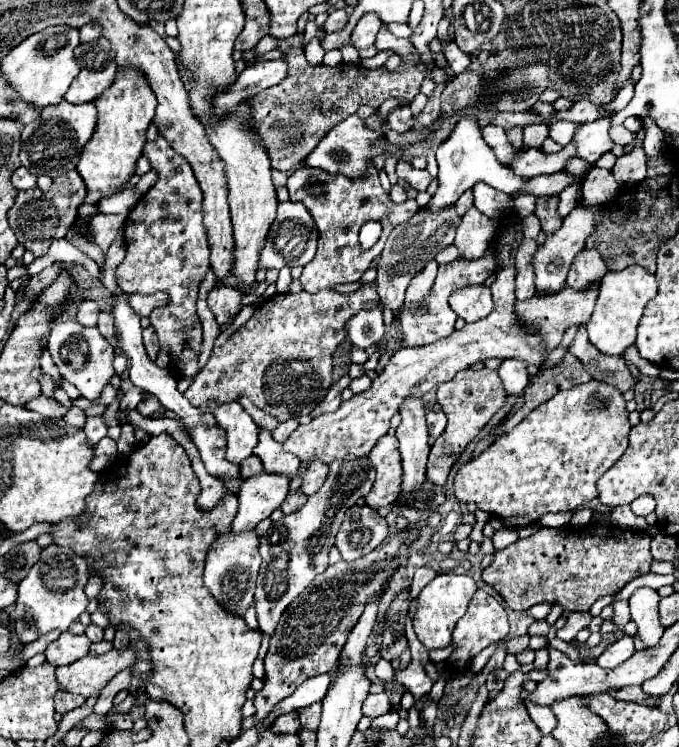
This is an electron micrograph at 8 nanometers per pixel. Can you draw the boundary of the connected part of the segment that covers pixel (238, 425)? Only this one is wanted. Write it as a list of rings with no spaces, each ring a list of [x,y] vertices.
[[[211,401],[211,413],[215,415],[217,423],[227,429],[227,461],[245,461],[257,445],[259,427],[255,425],[255,421],[245,413],[245,409],[237,401],[221,405]]]

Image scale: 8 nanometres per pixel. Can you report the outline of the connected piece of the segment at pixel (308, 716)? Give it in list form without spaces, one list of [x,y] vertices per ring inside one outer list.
[[[320,702],[297,710],[303,729],[317,731],[321,719],[322,705]]]

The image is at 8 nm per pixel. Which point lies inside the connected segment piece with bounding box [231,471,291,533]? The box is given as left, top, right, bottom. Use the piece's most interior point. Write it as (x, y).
(260, 495)

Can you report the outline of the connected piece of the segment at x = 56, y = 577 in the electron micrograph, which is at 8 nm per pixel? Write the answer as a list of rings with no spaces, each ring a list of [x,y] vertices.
[[[49,545],[41,551],[41,559],[33,565],[29,575],[19,583],[19,599],[15,603],[15,629],[21,645],[27,645],[41,635],[61,629],[67,631],[73,621],[87,609],[87,595],[83,591],[89,577],[87,559],[75,555],[71,547]]]

